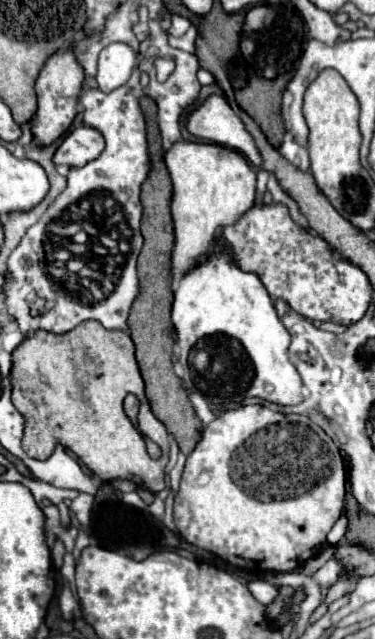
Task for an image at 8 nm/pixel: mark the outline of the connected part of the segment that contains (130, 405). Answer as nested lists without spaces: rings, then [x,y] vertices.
[[[128,396],[126,400],[124,400],[124,410],[126,410],[126,414],[130,416],[130,420],[136,424],[136,416],[138,416],[138,408],[140,408],[140,402],[138,402],[138,398],[136,396]]]

